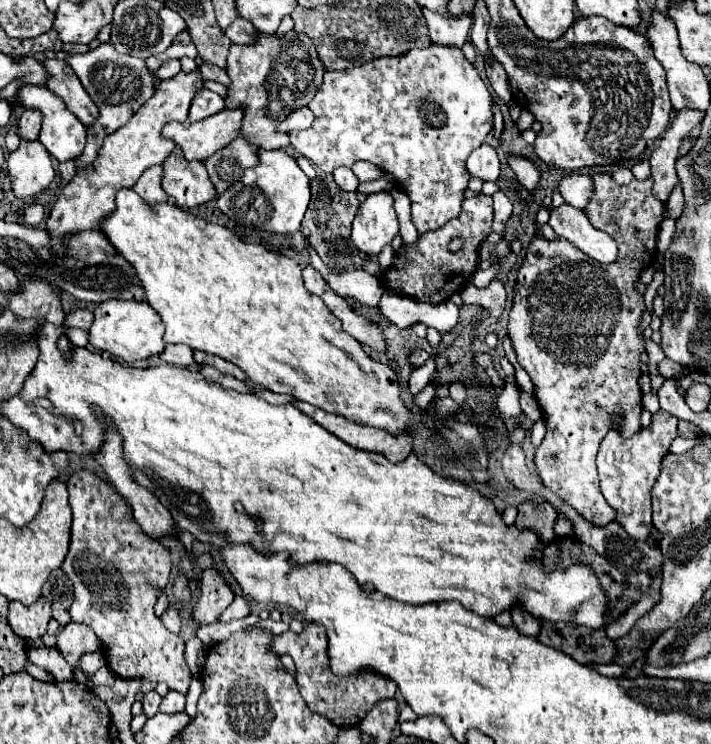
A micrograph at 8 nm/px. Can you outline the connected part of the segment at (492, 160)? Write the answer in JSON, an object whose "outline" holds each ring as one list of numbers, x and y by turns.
{"outline":[[482,144,478,150,472,152,472,156,466,162,466,168,470,176,478,176,482,180,496,182,500,176,500,162,498,162,496,150,488,144]]}

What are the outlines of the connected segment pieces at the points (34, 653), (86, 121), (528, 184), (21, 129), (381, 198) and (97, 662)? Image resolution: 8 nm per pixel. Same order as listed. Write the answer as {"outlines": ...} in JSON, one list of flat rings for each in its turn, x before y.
{"outlines":[[[42,644,30,648,30,662,48,670,54,680,64,682,70,680,70,664,64,660,64,656,58,652,58,648,46,648]],[[44,60,44,64,50,68,50,72,54,72,54,80,50,80,48,90,54,92,56,96,60,96,64,100,66,108,84,126,92,126,98,120,98,108,94,106,88,92,82,88,76,74,62,76,62,68,66,66,66,62,62,62,62,60]],[[508,154,506,156,508,160,508,168,516,174,516,178,524,184,524,188,528,192,534,192,538,190,538,184,540,184,540,172,536,170,534,162,526,156,518,156,518,154]],[[26,108,26,112,22,114,22,118,18,122,18,134,20,134,20,138,36,140,40,126,42,126,42,112,36,108]],[[388,192,370,194,352,222,352,242,360,252,382,252,398,234,398,218]],[[96,652,96,654,86,654,86,656,82,656,78,668,84,670,84,672,94,674,100,666,104,666,104,656,102,656,102,652]]]}

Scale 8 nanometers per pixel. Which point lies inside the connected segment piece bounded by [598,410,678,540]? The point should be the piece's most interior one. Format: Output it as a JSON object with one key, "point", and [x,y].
{"point":[628,469]}

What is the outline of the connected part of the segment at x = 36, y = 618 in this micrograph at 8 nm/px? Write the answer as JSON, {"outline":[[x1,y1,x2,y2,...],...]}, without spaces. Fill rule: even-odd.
{"outline":[[40,598,30,606,14,600,10,602,10,608,8,608,10,626,18,636,26,640,40,640,46,634,50,618,52,618,52,610,46,598]]}

